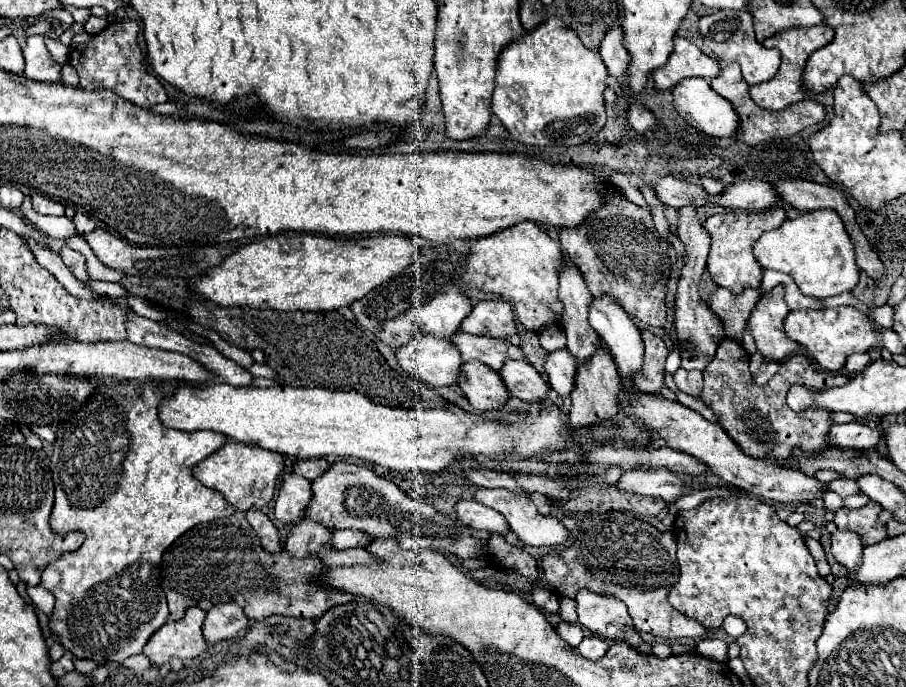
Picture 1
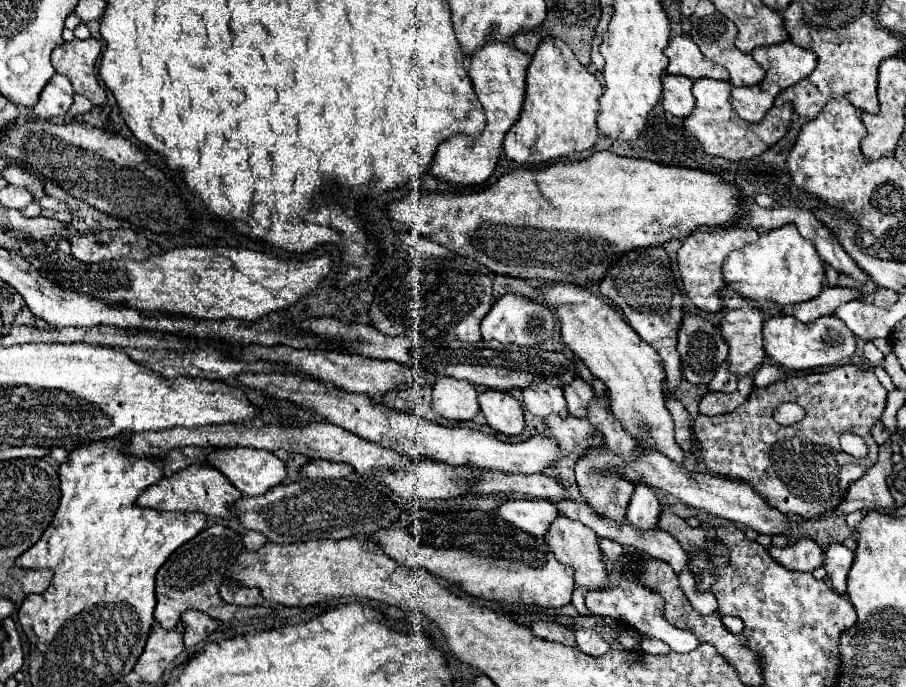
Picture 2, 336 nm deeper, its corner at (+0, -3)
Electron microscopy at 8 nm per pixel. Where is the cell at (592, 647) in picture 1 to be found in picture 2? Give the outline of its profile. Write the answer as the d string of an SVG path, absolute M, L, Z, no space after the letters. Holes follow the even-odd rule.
M578 629L576 631L576 647L586 653L586 655L592 655L592 657L600 657L604 653L610 651L608 643L592 629Z

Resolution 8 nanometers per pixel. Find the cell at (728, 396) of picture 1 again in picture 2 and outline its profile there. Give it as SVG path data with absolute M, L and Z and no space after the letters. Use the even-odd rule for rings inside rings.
M842 365L838 369L826 373L810 373L810 375L794 375L786 377L786 381L776 381L768 387L754 387L746 403L734 409L728 415L706 417L698 415L694 421L694 435L700 441L700 453L704 465L720 477L738 479L754 487L754 491L780 513L792 513L806 519L824 517L824 511L830 511L832 505L840 503L848 485L864 475L868 467L872 467L878 459L878 445L872 437L872 427L880 421L886 407L888 391L880 385L874 371L860 369L856 365ZM782 403L796 403L806 409L806 417L794 425L780 425L774 421L774 411ZM842 433L854 433L862 437L868 445L868 455L864 459L856 459L842 451L838 439Z

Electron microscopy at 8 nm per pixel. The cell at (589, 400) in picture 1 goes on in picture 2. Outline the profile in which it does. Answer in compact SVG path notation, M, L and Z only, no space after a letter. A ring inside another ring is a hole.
M606 445L592 447L592 451L586 451L586 455L582 455L576 461L576 483L578 483L580 493L586 497L586 501L590 503L590 507L596 513L602 513L604 517L612 517L616 521L624 519L626 507L628 507L632 491L634 491L634 485L628 479L624 479L620 473L618 475L614 473L614 467L624 467L626 463L628 461L622 455L608 449Z

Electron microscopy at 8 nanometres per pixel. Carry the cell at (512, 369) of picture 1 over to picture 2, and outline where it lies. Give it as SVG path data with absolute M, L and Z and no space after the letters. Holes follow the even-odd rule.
M548 415L544 421L550 429L550 439L554 439L564 455L578 457L588 447L600 447L604 443L604 439L600 439L600 433L586 419L578 419L572 415Z

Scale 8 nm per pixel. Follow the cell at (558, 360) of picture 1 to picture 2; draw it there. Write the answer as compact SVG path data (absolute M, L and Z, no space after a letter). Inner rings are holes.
M574 377L574 381L570 385L564 385L562 389L568 403L568 413L574 417L586 417L586 407L594 397L592 387L582 377Z

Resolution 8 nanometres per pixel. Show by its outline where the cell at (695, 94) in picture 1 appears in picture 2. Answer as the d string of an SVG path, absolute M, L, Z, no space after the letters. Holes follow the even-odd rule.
M662 73L662 105L668 113L676 117L688 117L694 111L694 95L692 81L688 77L676 77L670 73Z

